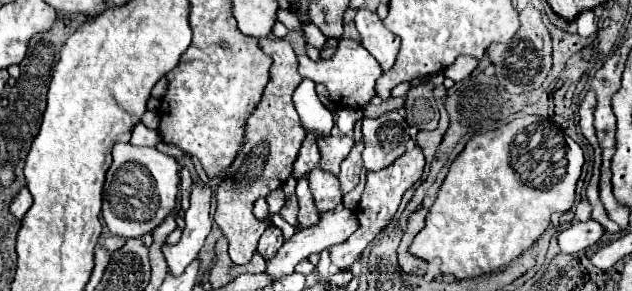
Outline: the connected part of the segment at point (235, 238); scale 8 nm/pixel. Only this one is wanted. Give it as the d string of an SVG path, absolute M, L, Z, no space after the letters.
M263 37L259 39L259 47L273 59L271 81L265 87L261 103L247 119L247 141L231 165L231 175L217 187L217 209L213 217L229 241L229 257L237 265L245 265L253 257L261 235L269 227L269 223L259 221L251 213L253 203L259 197L267 197L271 191L283 187L293 171L293 161L297 159L305 139L305 129L301 127L299 115L291 101L295 87L301 83L301 75L297 73L297 55L287 39Z

